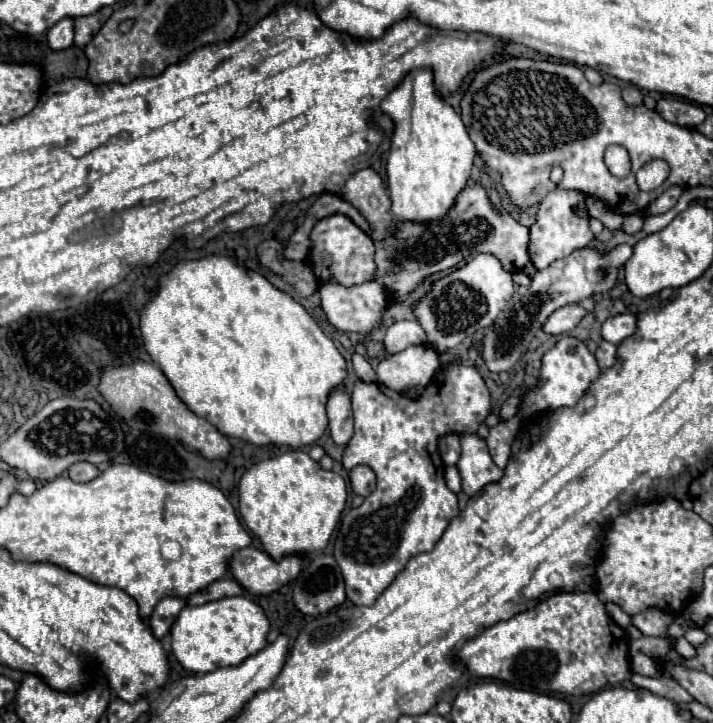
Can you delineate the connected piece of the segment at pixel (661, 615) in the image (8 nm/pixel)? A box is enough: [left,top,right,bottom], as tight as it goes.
[632,608,672,636]

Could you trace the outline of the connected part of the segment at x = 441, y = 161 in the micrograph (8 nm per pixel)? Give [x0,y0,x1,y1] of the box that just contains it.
[382,70,476,222]

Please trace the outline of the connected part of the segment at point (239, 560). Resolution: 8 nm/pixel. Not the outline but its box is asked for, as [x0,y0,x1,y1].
[228,546,304,596]

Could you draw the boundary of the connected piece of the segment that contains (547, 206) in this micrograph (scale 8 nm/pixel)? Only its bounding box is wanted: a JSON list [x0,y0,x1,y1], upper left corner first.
[528,186,594,270]

